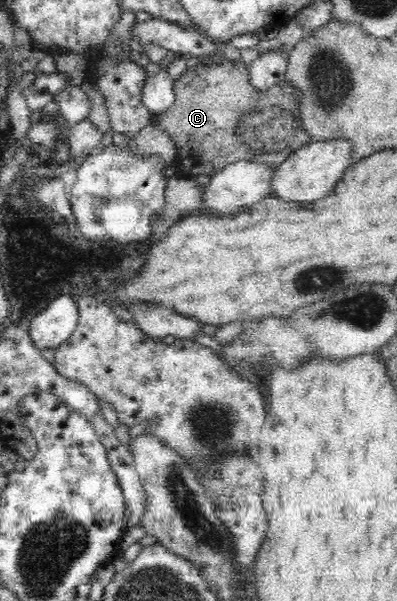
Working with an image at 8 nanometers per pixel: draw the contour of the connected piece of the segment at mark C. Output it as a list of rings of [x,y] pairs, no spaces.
[[[221,42],[216,57],[208,60],[197,58],[195,66],[186,72],[174,83],[174,104],[162,114],[157,114],[150,121],[155,128],[165,132],[175,142],[174,166],[177,176],[196,178],[197,175],[209,177],[221,171],[236,160],[251,160],[252,162],[272,163],[281,165],[292,153],[301,146],[309,145],[312,141],[309,132],[301,125],[300,110],[297,106],[297,90],[286,80],[265,89],[262,93],[249,83],[248,65],[239,56],[239,47],[233,43]]]

